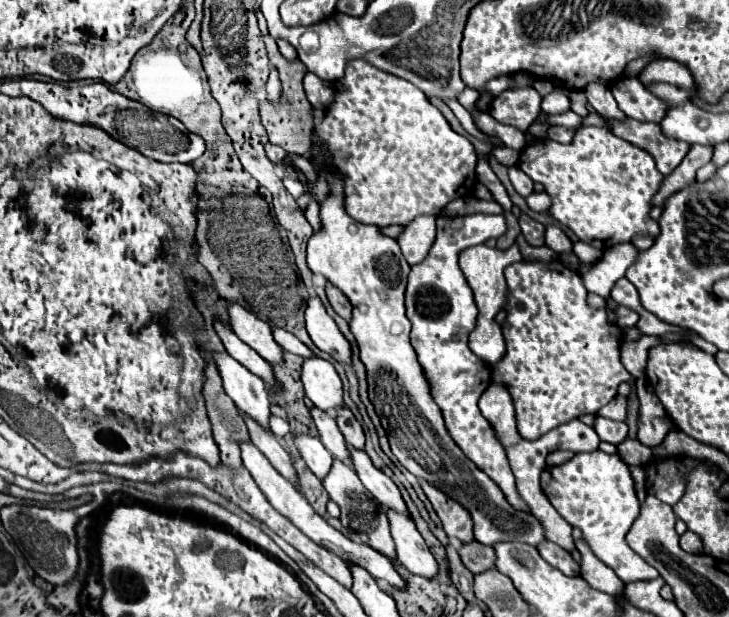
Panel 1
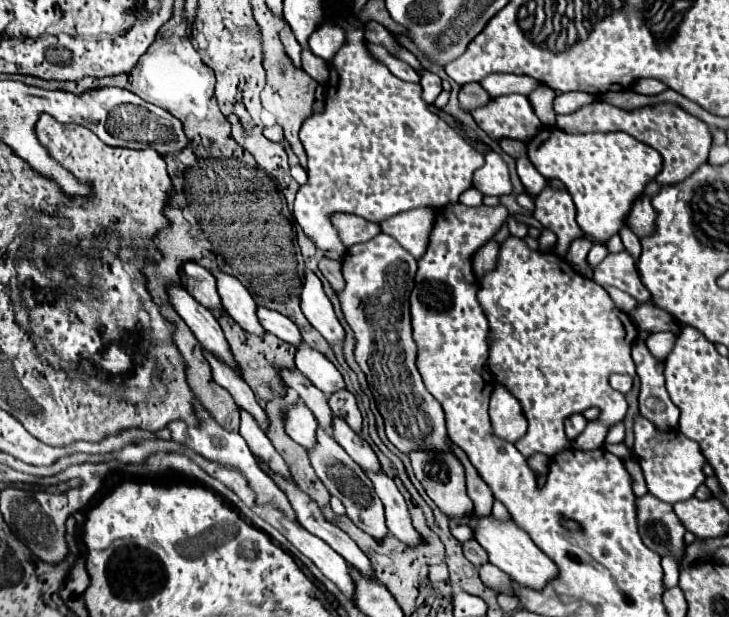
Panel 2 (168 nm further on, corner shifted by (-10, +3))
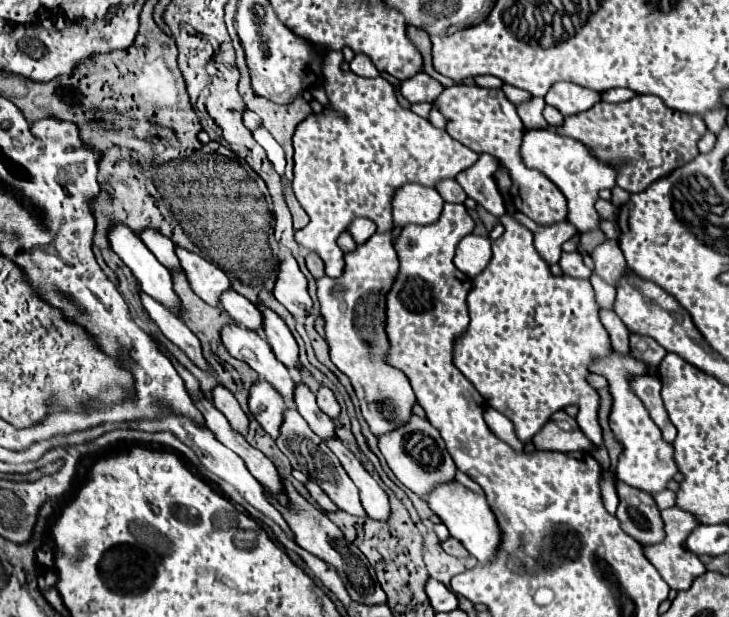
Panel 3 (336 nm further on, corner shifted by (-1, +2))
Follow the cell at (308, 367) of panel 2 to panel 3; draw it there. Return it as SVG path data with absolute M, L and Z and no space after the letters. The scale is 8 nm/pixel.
M258 304L258 308L262 310L264 330L266 330L266 336L270 340L270 346L272 346L276 358L292 370L304 370L304 366L298 358L298 344L296 344L292 332L288 330L288 326L284 324L284 320L262 304Z

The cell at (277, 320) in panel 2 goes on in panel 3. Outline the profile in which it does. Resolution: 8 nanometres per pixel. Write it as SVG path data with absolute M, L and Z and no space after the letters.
M234 290L226 292L226 298L222 298L222 308L240 324L250 330L256 330L258 334L264 332L264 318L262 312L244 296L240 296Z

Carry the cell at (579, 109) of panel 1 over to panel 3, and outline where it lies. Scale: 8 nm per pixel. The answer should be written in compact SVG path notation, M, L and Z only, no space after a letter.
M634 96L620 104L598 102L586 112L566 116L562 126L548 126L548 130L576 138L592 146L602 160L620 164L618 186L628 192L642 192L652 182L694 160L698 156L698 142L706 134L702 118L672 110L658 96Z

